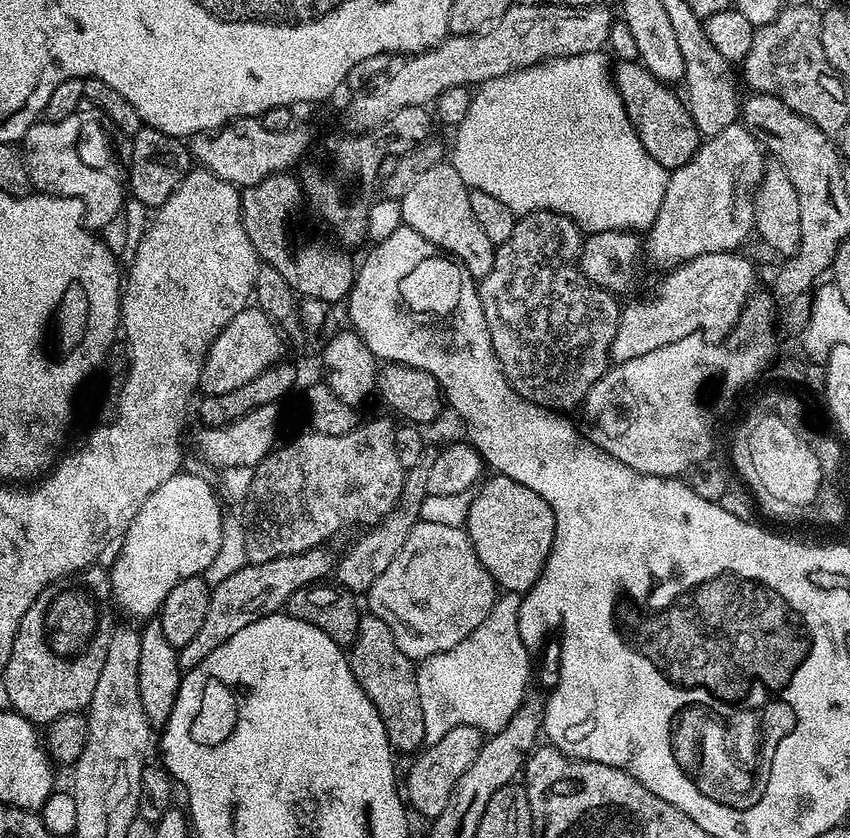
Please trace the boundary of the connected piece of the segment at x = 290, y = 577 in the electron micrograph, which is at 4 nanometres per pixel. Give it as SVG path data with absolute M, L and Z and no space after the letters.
M321 546L311 548L302 554L271 559L270 562L246 563L229 578L214 586L205 622L202 622L202 627L194 636L194 640L177 651L177 660L181 669L193 668L208 654L212 654L223 642L228 641L234 634L238 634L243 627L285 607L290 594L294 591L323 581L330 576L335 569L336 558L328 550L327 547Z

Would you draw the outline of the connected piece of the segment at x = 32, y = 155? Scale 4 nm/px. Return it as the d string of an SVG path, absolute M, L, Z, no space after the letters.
M79 115L61 120L41 119L26 130L22 141L22 151L30 182L37 193L46 196L69 196L78 198L84 204L84 219L87 227L101 230L115 215L120 213L126 201L126 192L108 172L87 164L80 157L76 143L80 140Z

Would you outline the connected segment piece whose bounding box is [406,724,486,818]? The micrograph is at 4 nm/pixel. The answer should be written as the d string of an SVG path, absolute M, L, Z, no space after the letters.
M460 724L457 728L442 734L438 742L427 745L413 759L417 760L408 772L406 800L411 811L416 811L420 816L428 816L427 818L435 818L442 814L442 810L446 810L446 802L450 802L450 794L454 794L454 786L458 786L458 778L462 778L462 774L466 774L466 770L474 766L474 758L478 758L478 750L482 750L485 739L485 733L480 729L469 724Z

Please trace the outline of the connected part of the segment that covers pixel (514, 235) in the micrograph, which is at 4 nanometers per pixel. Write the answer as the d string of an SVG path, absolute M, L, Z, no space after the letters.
M528 212L519 217L516 225L510 233L510 238L502 242L496 250L494 266L490 274L486 274L479 281L480 301L482 302L482 314L486 314L486 326L490 330L490 342L494 346L494 354L500 363L500 369L504 377L510 382L510 386L522 398L534 402L542 408L547 408L557 414L568 414L571 408L579 409L584 403L584 396L602 378L602 374L610 367L609 352L611 344L615 340L615 331L618 330L621 305L616 305L617 297L604 288L599 288L594 282L590 282L582 274L580 269L580 245L582 243L582 229L574 223L569 216L563 216L557 212Z

